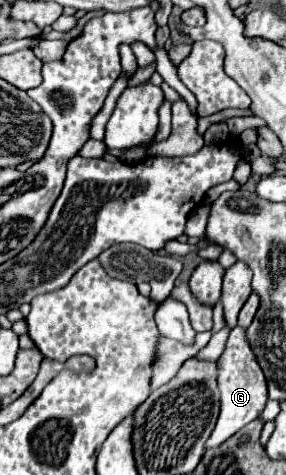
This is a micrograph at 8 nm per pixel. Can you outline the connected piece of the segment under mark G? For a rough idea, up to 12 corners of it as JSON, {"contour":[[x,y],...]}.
{"contour":[[236,326],[218,358],[218,448],[256,420],[266,378]]}

